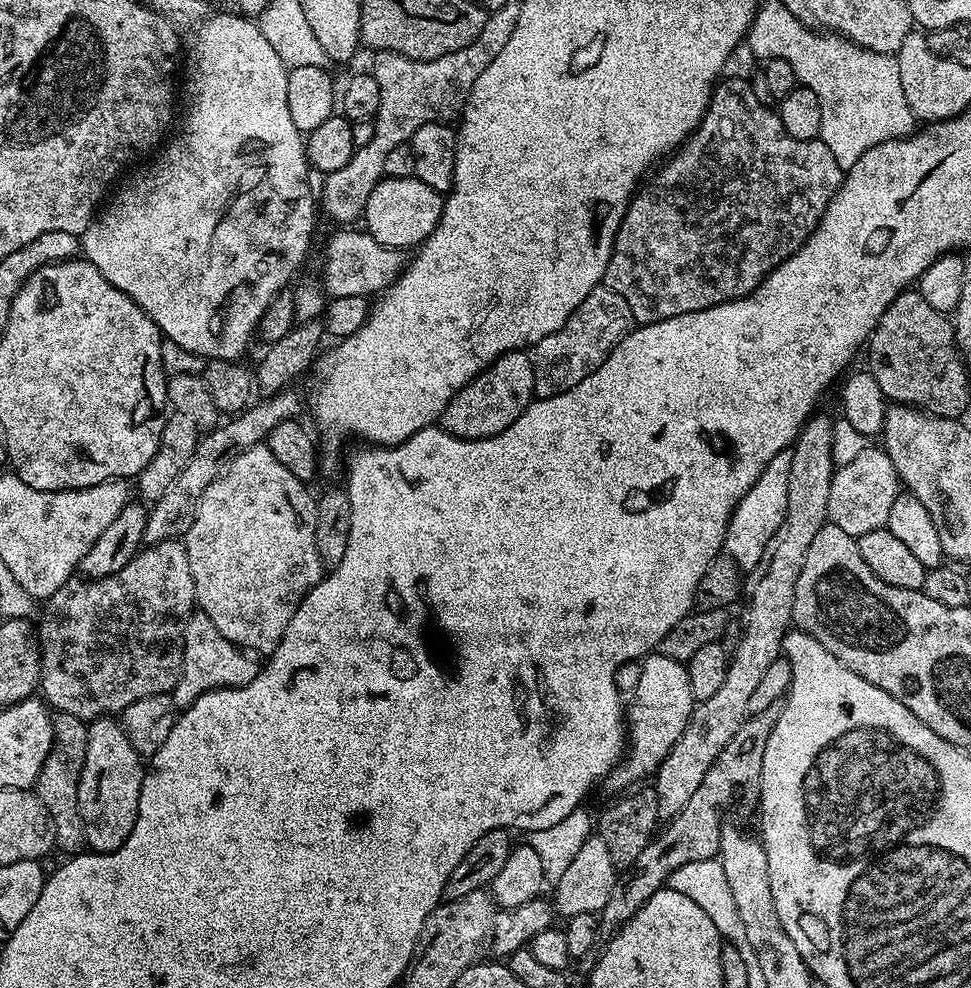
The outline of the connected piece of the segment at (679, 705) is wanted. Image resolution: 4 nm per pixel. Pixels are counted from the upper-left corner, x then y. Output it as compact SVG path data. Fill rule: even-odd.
M656 650L644 657L639 668L636 693L632 696L632 704L630 700L626 708L626 751L620 763L606 777L609 790L616 792L612 794L623 793L647 781L644 779L655 773L666 754L670 754L674 742L682 738L682 730L686 730L692 717L694 701L690 694L690 678L681 661L666 658Z

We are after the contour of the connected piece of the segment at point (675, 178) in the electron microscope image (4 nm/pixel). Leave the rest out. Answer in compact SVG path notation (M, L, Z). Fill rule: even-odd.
M734 77L721 79L712 89L712 97L704 121L664 166L665 168L656 177L655 175L651 177L652 185L649 188L641 187L628 205L602 281L603 287L614 290L614 294L622 294L622 298L626 298L626 306L630 306L632 319L637 325L653 324L666 318L674 318L678 314L706 310L710 306L718 306L722 302L730 302L750 295L769 272L775 270L786 258L790 258L790 254L794 254L808 241L808 235L818 226L826 206L836 197L845 173L845 169L838 166L834 154L830 154L829 148L819 138L815 140L790 138L790 134L786 134L786 126L782 126L779 111L775 107L768 107L758 102L749 81Z

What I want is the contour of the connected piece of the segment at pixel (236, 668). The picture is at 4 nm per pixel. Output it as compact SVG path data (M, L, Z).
M193 611L188 623L184 625L182 674L170 693L172 701L177 709L183 710L211 688L241 688L250 683L258 671L258 664L251 659L255 660L247 651L237 648L223 637L204 612Z

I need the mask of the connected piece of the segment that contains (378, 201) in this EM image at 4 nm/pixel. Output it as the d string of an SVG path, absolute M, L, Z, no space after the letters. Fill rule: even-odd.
M416 175L406 178L385 176L378 186L374 186L374 190L370 190L370 198L366 198L362 224L374 242L382 242L382 246L415 250L432 233L434 226L438 226L444 201L445 197L441 193L426 186L426 182L419 180Z

